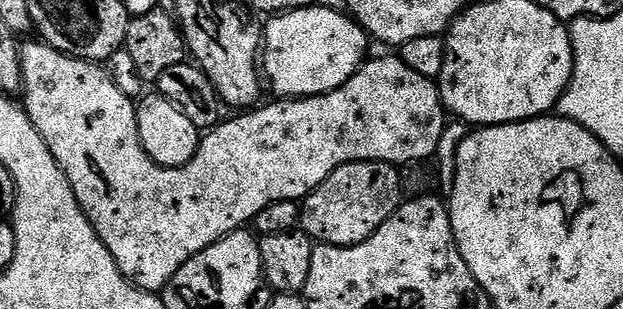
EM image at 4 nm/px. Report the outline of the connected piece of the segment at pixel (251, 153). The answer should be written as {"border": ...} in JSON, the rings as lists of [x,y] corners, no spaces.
{"border":[[[35,39],[32,45],[24,44],[22,50],[23,91],[21,104],[23,108],[27,110],[33,127],[37,127],[37,131],[41,131],[41,139],[45,139],[49,151],[53,151],[53,159],[57,159],[61,171],[65,171],[81,211],[97,231],[101,243],[105,243],[109,255],[113,255],[119,270],[127,276],[127,280],[136,289],[144,289],[147,293],[159,293],[166,289],[167,284],[173,279],[173,275],[177,275],[177,271],[181,271],[181,267],[185,267],[185,263],[189,263],[189,259],[193,259],[193,255],[205,251],[205,247],[217,243],[225,235],[250,226],[257,214],[265,211],[265,207],[269,207],[269,203],[281,203],[282,201],[302,202],[303,198],[309,196],[314,189],[321,187],[321,183],[325,183],[325,179],[329,179],[329,175],[333,175],[333,171],[337,171],[337,167],[345,167],[354,161],[384,161],[386,165],[396,167],[412,163],[423,163],[431,159],[427,157],[433,156],[438,151],[439,144],[443,141],[445,110],[443,100],[439,94],[438,84],[432,78],[417,75],[417,71],[405,67],[405,63],[400,61],[398,56],[391,55],[391,57],[379,57],[376,61],[371,61],[372,59],[364,60],[359,70],[344,85],[328,93],[313,95],[312,97],[275,99],[272,105],[263,103],[250,111],[240,112],[235,115],[232,121],[230,119],[220,121],[214,129],[202,134],[194,159],[176,169],[166,169],[153,159],[149,159],[145,147],[141,147],[141,135],[137,131],[137,115],[135,114],[136,102],[130,97],[121,95],[121,91],[117,91],[110,72],[102,64],[94,61],[83,61],[80,57],[70,57],[68,53],[57,51],[51,45],[39,39]]]}

